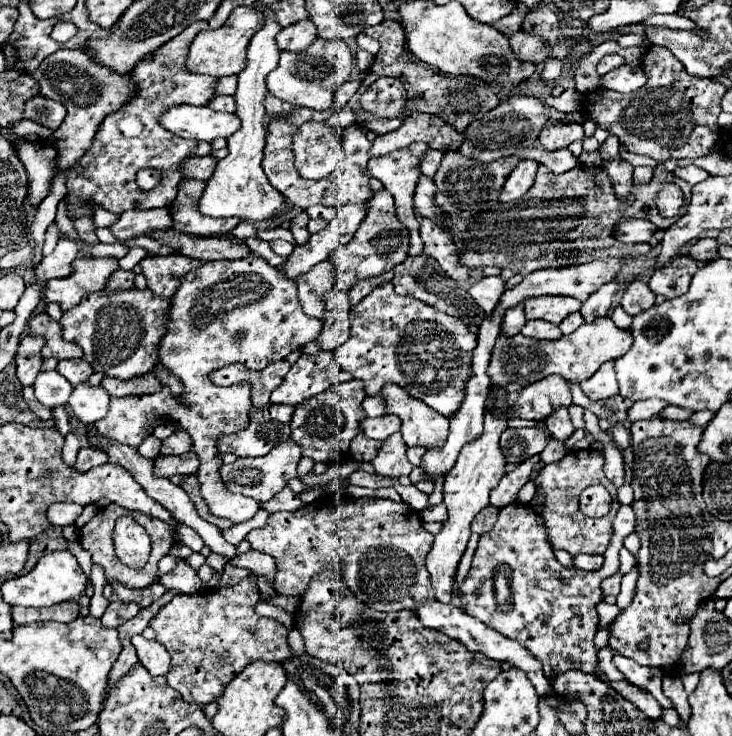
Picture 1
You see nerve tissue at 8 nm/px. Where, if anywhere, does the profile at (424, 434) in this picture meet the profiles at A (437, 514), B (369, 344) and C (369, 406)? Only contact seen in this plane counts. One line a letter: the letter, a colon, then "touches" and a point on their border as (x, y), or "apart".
A: apart
B: touches (415, 397)
C: touches (384, 401)

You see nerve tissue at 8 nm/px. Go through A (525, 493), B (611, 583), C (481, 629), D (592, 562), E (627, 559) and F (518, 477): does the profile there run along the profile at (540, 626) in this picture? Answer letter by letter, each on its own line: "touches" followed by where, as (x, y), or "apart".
A: touches (524, 504)
B: touches (602, 580)
C: touches (511, 638)
D: touches (579, 568)
E: touches (619, 560)
F: touches (507, 505)

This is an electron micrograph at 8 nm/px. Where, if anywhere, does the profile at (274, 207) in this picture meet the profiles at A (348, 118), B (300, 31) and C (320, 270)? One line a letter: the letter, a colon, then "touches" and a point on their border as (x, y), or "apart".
A: apart
B: touches (275, 39)
C: apart

